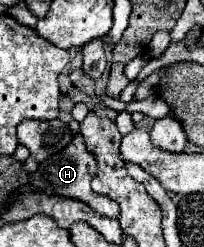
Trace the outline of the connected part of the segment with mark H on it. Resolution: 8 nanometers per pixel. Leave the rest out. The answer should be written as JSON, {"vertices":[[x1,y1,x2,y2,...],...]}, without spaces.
{"vertices":[[78,133,78,135,74,135,74,141,68,143,60,153,52,155,50,159,46,159,44,163,38,165,38,171,32,175,32,185,40,191,46,191,48,195,62,195,62,197,84,201,86,205,100,211,102,215,118,219,120,217,120,207,110,197,104,197,104,195,92,191,90,183,92,183,94,175,96,175,96,157,94,157,94,153,90,153,86,149,84,139]]}

